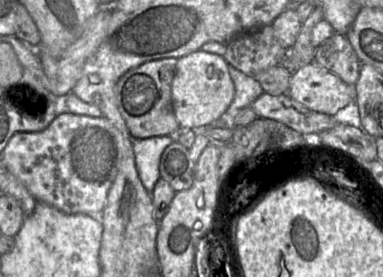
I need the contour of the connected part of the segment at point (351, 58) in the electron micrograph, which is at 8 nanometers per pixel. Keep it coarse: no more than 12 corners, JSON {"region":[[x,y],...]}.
{"region":[[345,34],[316,47],[314,61],[355,85],[361,63]]}

